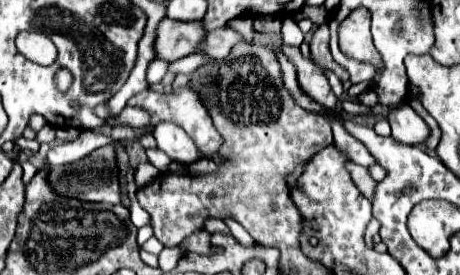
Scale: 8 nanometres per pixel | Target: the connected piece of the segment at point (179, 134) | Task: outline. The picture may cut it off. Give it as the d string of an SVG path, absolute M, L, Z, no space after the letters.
M159 123L153 129L153 137L161 151L165 151L167 155L178 155L171 157L172 161L190 165L203 158L193 140L175 123Z

